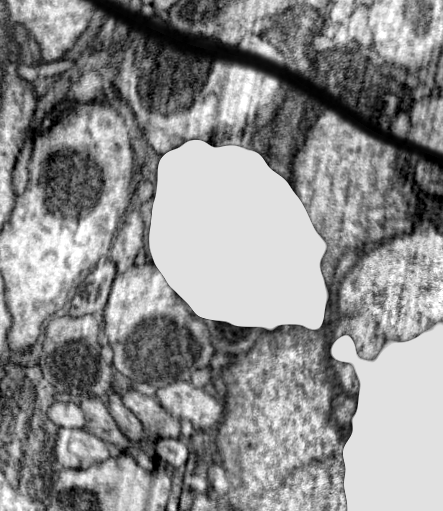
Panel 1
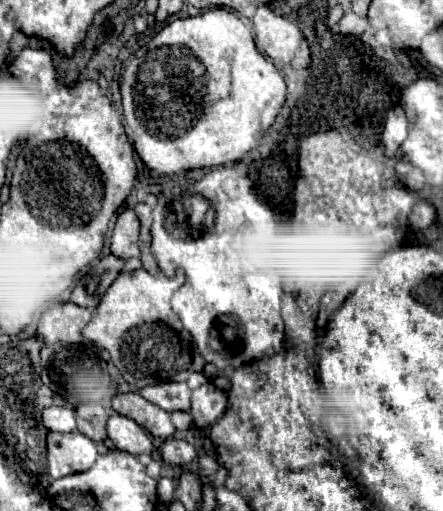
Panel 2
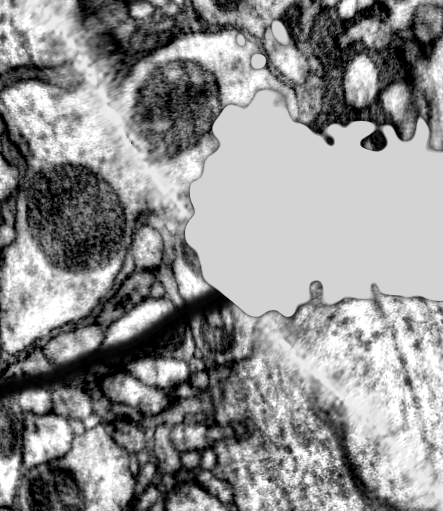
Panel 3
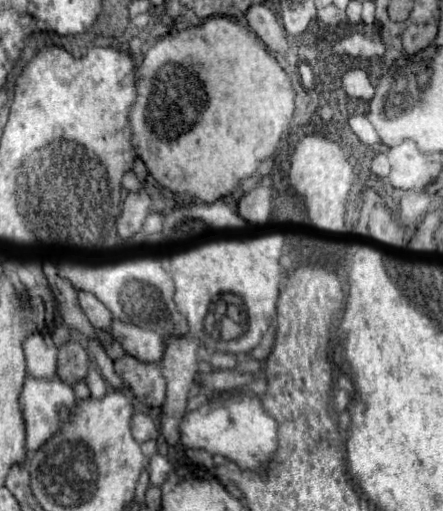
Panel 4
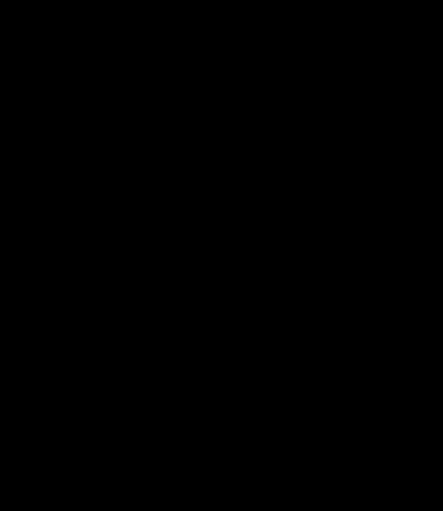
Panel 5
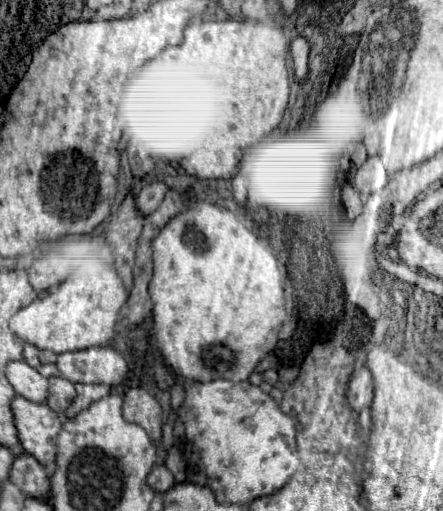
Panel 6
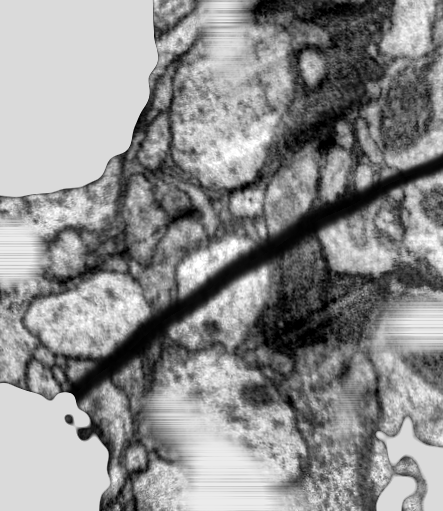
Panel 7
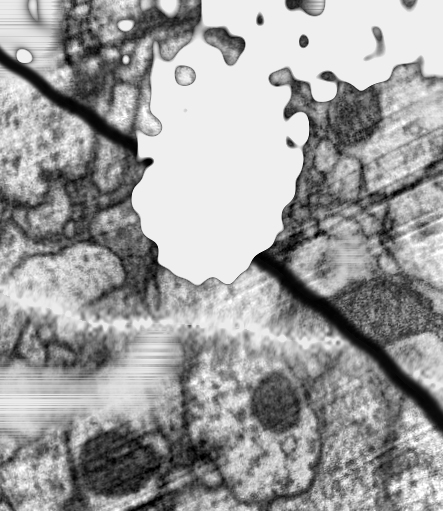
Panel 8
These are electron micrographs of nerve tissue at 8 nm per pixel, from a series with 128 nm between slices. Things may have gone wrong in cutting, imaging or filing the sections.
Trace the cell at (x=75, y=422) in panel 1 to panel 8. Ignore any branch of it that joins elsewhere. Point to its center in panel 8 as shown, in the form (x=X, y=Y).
(x=32, y=350)

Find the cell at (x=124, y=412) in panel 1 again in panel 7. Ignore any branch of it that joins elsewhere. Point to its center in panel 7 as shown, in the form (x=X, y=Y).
(x=136, y=458)

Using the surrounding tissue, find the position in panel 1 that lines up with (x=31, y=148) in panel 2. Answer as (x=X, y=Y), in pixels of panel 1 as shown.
(x=38, y=146)

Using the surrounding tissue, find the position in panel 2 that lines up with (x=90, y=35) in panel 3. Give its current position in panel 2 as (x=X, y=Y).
(x=107, y=14)

